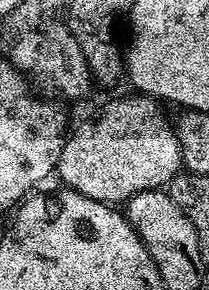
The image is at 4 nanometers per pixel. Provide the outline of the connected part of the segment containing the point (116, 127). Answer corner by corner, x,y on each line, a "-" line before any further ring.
147,95
132,96
136,97
120,97
117,101
110,102
93,121
84,121
77,127
76,133
67,134
62,155
56,164
56,173
64,180
63,184
67,188
86,195
86,199
116,207
127,203
142,191
164,189
172,176
181,172
178,135
170,117
168,121
167,115
160,113
161,102

